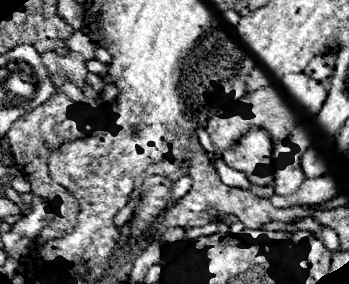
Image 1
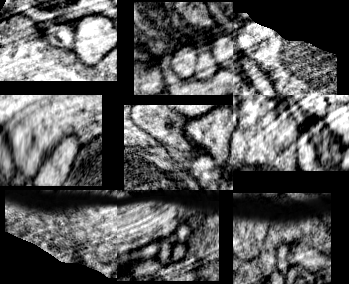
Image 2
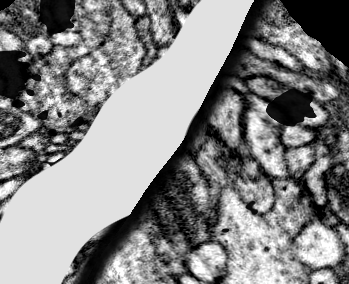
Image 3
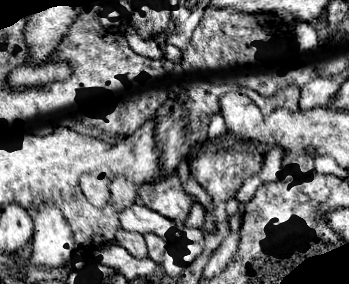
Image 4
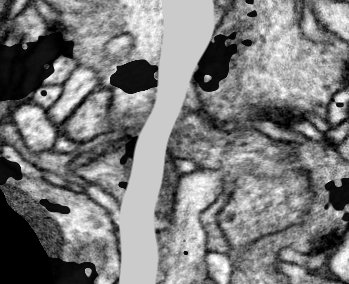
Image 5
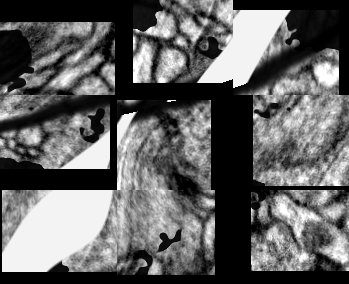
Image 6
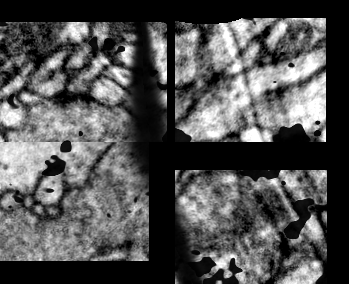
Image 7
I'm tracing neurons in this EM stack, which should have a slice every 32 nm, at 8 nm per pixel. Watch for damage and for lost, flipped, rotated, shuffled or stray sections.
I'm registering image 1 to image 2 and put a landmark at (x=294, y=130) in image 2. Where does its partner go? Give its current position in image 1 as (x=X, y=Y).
(x=191, y=226)

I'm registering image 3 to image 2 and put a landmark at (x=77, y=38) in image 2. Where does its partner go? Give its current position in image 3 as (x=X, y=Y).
(x=318, y=265)

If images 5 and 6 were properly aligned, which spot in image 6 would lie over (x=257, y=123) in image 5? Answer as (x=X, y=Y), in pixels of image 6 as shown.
(x=177, y=163)

